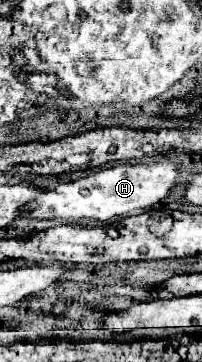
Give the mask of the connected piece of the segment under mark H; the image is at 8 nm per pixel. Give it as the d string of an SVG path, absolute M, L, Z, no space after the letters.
M162 161L152 165L116 165L110 169L94 171L78 181L62 183L54 187L52 191L40 193L34 201L28 201L22 207L24 219L62 219L68 221L68 225L80 223L80 221L98 221L102 225L112 223L116 217L130 215L134 209L152 209L156 207L168 191L174 187L178 177L178 169L174 161Z

